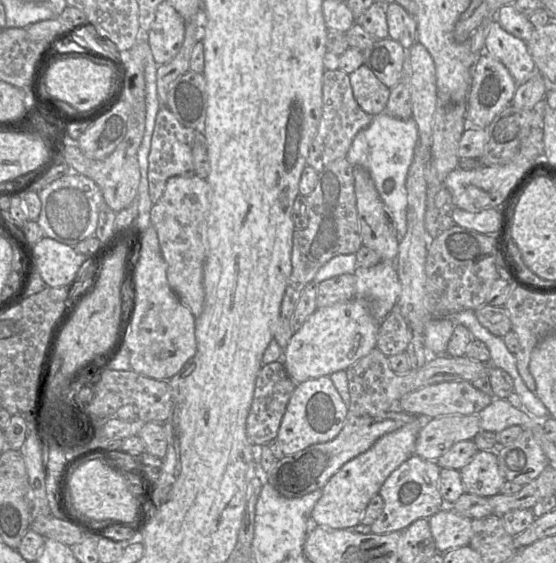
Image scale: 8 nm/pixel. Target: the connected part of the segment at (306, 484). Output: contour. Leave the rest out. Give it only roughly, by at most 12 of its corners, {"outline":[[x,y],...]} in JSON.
{"outline":[[355,416],[334,439],[279,459],[265,481],[287,498],[322,489],[345,463],[417,417]]}

